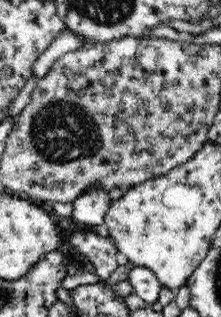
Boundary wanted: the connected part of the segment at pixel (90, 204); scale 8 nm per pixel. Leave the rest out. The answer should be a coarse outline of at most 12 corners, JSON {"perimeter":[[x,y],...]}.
{"perimeter":[[104,188],[74,199],[71,217],[102,226],[110,203]]}

